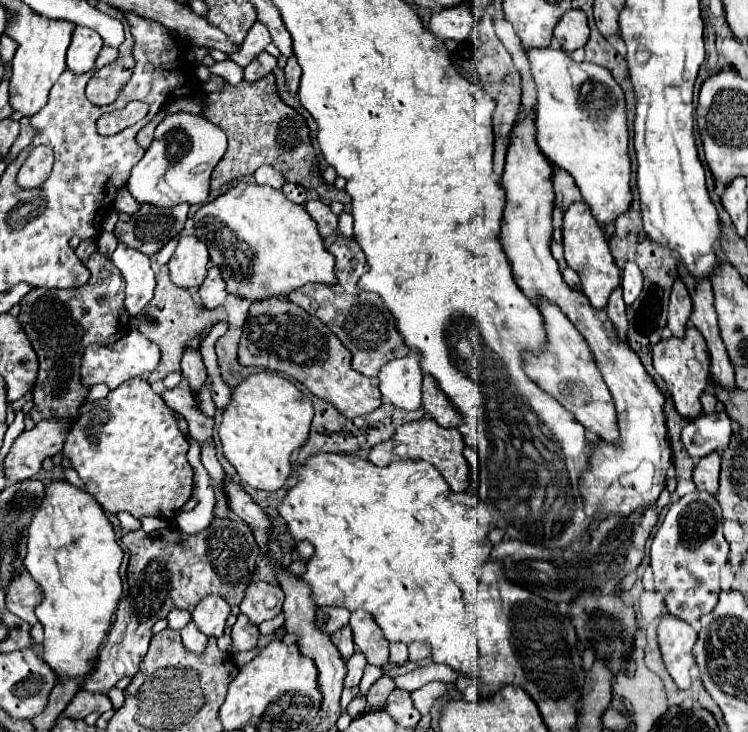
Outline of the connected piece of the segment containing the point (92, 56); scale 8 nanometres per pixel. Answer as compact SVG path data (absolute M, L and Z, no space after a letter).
M76 27L72 33L72 43L68 47L66 65L74 73L86 73L94 69L96 57L102 49L102 37L94 29Z

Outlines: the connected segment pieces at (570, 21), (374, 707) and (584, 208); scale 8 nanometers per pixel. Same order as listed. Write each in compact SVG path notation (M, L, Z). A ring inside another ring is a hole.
M570 9L556 25L554 29L554 37L560 41L562 49L566 51L574 51L578 47L584 47L588 41L590 29L586 23L586 15L582 11Z
M381 676L370 687L365 712L376 712L382 709L386 703L388 695L396 688L394 679L389 676ZM369 710L369 711L368 711Z
M584 201L572 203L566 209L562 233L564 233L564 259L566 259L568 267L572 267L580 275L580 279L582 279L582 285L580 285L582 293L590 299L590 305L594 309L606 309L610 293L620 287L622 273L614 265L614 259L612 259L612 253L610 253L604 229L592 217L590 207Z

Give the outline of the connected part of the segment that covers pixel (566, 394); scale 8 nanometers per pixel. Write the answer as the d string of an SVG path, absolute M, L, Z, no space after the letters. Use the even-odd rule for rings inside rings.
M542 301L540 313L544 317L548 345L542 351L542 355L526 355L524 359L526 375L534 383L538 383L546 393L554 395L574 415L574 419L580 425L596 433L606 443L614 443L618 439L614 403L610 391L606 389L606 383L602 381L602 377L598 377L598 369L594 369L594 363L590 361L590 349L586 349L584 337L556 305Z

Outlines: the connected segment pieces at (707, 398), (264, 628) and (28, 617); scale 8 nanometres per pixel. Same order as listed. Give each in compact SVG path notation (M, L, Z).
M704 393L700 397L700 401L702 401L702 413L716 413L716 411L722 411L724 409L724 405L712 393Z
M279 613L273 619L261 623L259 625L259 631L262 635L271 634L274 630L283 625L284 622L285 622L284 614Z
M22 573L22 577L14 579L8 585L6 605L8 605L10 613L18 615L20 619L24 619L30 625L38 623L34 607L38 605L40 599L42 599L42 591L40 591L38 583L28 573Z

